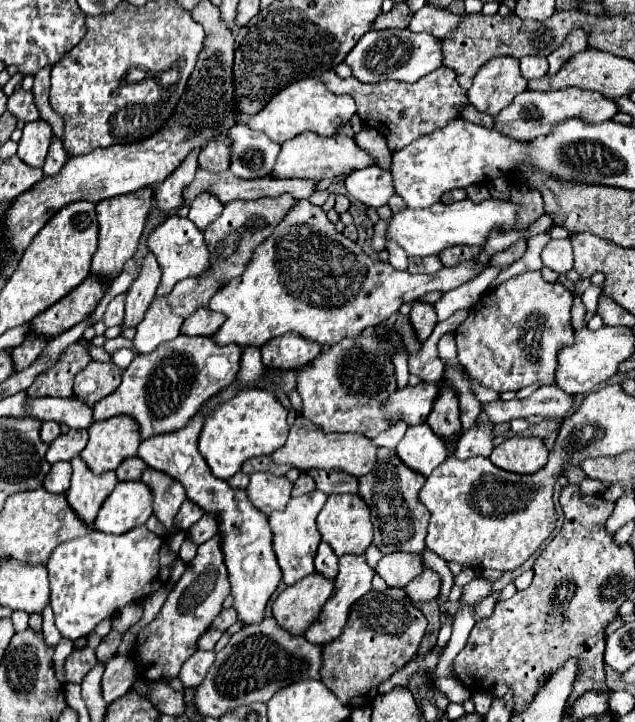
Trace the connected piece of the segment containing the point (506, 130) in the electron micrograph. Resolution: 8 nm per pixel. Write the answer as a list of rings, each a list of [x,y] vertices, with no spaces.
[[[563,88],[563,90],[549,90],[549,92],[519,92],[515,100],[503,108],[499,114],[493,116],[493,128],[509,138],[515,140],[533,140],[537,136],[543,136],[545,132],[551,132],[551,128],[567,118],[583,118],[589,122],[603,122],[613,118],[619,112],[617,104],[609,98],[599,96],[597,92],[579,90],[579,88]]]

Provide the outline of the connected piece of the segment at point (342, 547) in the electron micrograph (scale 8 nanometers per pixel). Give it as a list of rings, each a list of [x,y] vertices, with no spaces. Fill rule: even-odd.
[[[331,494],[323,506],[323,510],[317,516],[317,528],[327,544],[331,544],[333,552],[337,556],[343,556],[347,552],[363,554],[367,546],[373,540],[373,524],[367,504],[363,504],[363,498],[359,494]]]

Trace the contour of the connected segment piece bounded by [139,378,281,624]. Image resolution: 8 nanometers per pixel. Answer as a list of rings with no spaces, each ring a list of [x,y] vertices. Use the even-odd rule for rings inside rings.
[[[239,378],[215,394],[215,398],[209,398],[201,410],[183,426],[181,430],[167,432],[167,434],[157,434],[141,442],[139,446],[139,458],[155,470],[167,472],[175,480],[179,480],[185,486],[187,498],[199,504],[205,512],[217,512],[219,514],[219,532],[223,536],[223,554],[225,554],[225,564],[229,570],[229,582],[231,582],[231,594],[235,598],[233,608],[237,610],[237,616],[243,624],[257,624],[265,618],[265,606],[273,592],[277,590],[281,582],[281,568],[275,560],[275,552],[271,548],[271,528],[267,524],[267,516],[263,516],[247,498],[245,490],[233,490],[229,488],[227,482],[215,478],[205,462],[205,458],[197,450],[197,440],[203,430],[203,420],[209,410],[215,406],[223,404],[225,400],[231,400],[235,394],[241,390],[251,388],[243,384]]]

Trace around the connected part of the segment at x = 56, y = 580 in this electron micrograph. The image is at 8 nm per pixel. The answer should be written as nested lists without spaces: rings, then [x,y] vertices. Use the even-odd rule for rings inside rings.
[[[137,526],[125,534],[91,530],[83,538],[63,542],[47,562],[51,608],[59,632],[71,640],[89,636],[101,620],[111,618],[123,606],[143,600],[165,586],[177,558],[179,554],[169,550],[165,538],[147,526]]]

